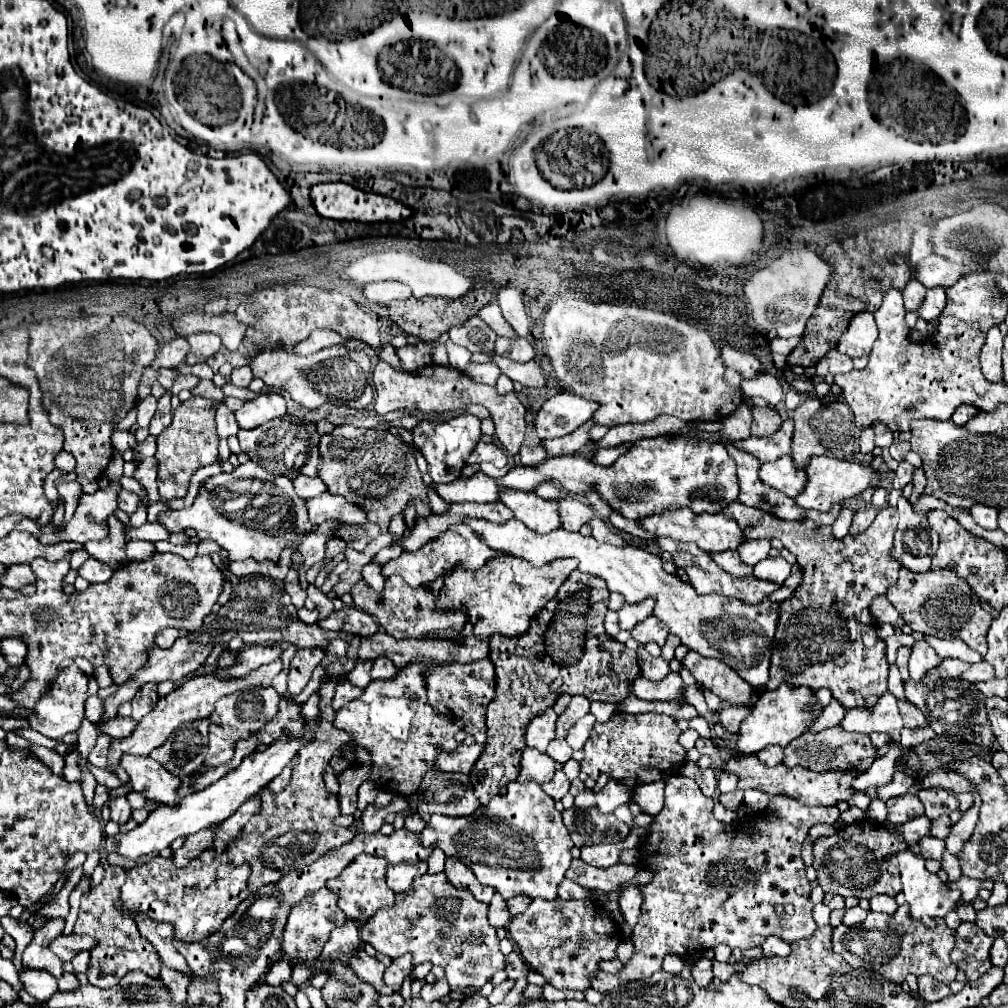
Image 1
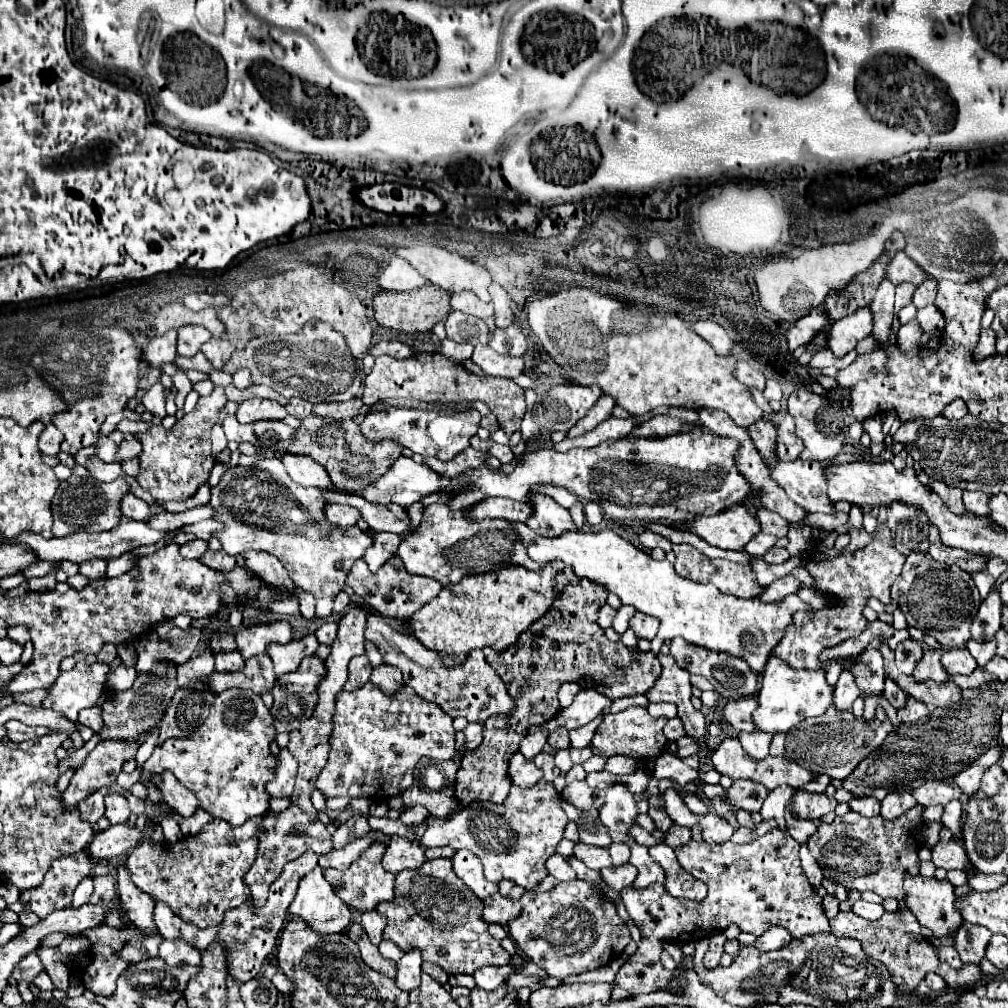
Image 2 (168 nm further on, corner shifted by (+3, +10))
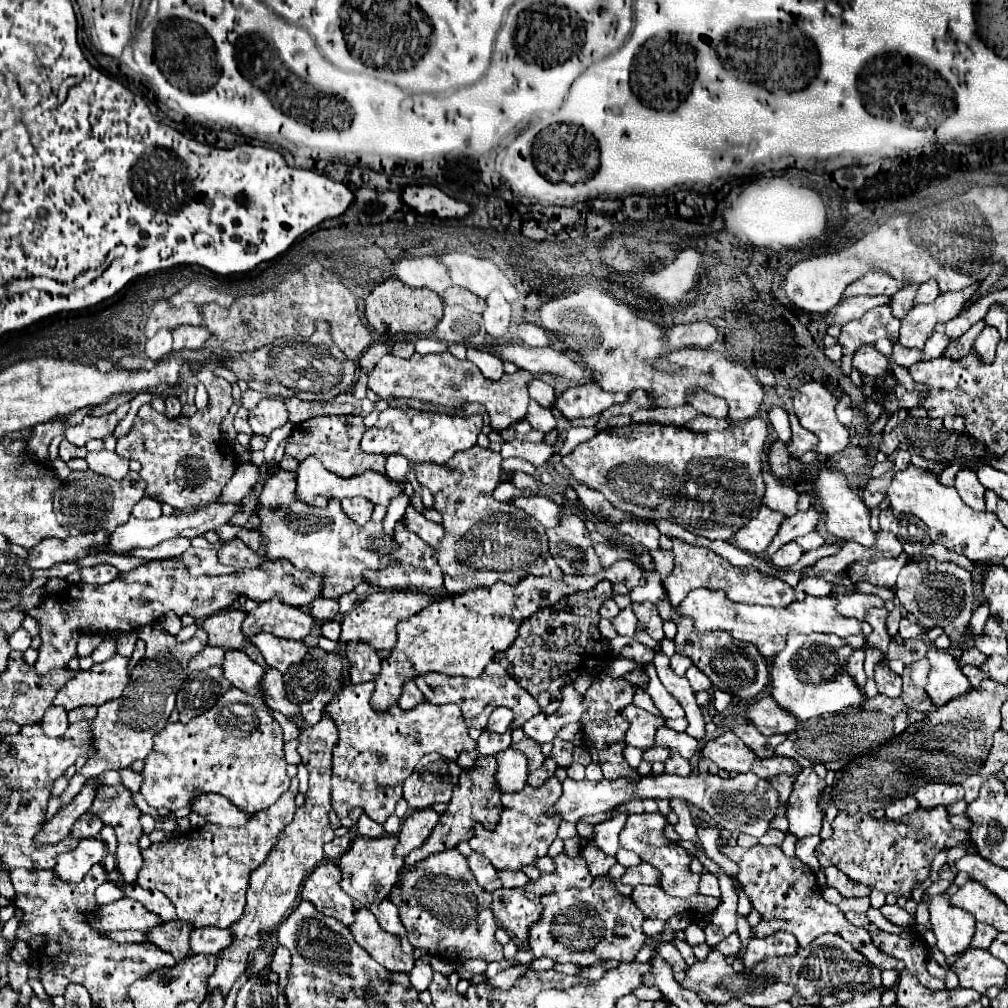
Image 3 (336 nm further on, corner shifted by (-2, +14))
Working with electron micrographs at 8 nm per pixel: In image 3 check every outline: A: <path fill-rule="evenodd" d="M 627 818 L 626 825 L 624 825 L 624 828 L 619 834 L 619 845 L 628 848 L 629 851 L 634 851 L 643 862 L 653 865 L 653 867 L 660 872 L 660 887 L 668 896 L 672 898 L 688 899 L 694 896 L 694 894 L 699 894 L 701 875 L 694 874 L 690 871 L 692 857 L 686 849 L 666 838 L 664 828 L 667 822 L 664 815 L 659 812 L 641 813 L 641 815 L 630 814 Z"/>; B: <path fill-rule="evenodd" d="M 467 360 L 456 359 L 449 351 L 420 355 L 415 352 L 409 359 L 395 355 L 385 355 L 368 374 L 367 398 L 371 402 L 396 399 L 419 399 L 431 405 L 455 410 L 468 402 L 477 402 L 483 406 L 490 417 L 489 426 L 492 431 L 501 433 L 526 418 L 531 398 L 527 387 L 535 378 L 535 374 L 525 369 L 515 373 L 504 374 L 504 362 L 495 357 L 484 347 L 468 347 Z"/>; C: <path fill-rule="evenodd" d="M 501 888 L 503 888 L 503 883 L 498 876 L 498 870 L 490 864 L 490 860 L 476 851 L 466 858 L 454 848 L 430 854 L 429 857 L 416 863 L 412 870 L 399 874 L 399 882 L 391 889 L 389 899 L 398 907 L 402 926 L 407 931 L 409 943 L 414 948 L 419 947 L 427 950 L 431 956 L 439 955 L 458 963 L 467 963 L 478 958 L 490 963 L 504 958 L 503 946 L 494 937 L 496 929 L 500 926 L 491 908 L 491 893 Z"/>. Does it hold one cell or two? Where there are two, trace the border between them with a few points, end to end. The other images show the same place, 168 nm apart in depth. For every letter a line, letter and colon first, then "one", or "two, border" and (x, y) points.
A: one
B: two, border (467, 360), (483, 376), (492, 380), (496, 380), (503, 373)
C: two, border (467, 858), (467, 863), (474, 879), (490, 893)

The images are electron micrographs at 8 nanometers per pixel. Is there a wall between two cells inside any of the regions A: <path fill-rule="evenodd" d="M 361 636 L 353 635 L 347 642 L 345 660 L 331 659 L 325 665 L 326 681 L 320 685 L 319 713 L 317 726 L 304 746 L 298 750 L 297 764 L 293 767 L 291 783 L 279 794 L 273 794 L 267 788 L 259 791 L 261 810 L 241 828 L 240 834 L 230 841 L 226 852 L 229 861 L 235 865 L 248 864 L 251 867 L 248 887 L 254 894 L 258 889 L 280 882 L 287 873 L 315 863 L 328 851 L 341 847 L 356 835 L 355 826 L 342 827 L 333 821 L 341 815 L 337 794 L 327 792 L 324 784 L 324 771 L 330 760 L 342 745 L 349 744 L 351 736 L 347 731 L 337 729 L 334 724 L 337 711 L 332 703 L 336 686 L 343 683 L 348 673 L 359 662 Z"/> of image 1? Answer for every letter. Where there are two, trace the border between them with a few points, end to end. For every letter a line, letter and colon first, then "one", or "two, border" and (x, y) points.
A: one

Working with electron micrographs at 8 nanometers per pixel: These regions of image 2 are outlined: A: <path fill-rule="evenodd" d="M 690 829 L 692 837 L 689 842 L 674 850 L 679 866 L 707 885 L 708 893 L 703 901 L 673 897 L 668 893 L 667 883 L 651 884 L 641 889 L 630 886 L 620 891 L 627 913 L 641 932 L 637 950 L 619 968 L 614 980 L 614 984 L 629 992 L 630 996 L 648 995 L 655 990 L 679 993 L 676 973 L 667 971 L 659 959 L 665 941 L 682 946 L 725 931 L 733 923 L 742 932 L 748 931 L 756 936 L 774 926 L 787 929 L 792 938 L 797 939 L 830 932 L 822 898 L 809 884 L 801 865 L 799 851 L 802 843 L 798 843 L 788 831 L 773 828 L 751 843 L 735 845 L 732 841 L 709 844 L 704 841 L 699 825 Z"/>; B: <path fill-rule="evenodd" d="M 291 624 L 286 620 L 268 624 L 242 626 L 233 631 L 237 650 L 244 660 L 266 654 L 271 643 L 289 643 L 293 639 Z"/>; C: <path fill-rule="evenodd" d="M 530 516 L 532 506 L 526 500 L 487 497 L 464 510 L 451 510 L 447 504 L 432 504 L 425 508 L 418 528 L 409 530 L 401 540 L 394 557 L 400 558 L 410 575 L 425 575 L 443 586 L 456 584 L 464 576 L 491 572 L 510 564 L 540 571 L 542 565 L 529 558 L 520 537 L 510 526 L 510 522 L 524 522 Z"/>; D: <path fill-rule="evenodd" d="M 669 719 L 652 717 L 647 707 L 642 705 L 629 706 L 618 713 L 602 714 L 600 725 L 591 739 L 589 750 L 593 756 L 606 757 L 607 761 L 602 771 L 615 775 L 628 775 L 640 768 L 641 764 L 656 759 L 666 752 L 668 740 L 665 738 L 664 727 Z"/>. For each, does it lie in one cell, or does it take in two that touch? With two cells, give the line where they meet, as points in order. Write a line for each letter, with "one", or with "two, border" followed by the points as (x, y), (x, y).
A: one
B: one
C: two, border (464, 509), (465, 515), (468, 518), (477, 520), (482, 518), (504, 518), (509, 522)
D: two, border (607, 758), (612, 754), (623, 754), (641, 763)

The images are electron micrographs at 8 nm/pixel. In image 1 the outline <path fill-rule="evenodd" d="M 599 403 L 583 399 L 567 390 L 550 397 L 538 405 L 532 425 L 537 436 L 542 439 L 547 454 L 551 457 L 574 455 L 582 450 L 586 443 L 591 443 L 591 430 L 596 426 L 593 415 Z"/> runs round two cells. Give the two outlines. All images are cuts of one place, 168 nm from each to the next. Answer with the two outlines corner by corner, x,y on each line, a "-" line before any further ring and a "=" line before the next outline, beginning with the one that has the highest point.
567,390
550,397
538,405
532,425
542,442
560,438
578,429
593,418
599,403
583,399
=
593,418
588,419
569,435
545,440
543,446
551,457
574,455
580,452
586,443
591,443
591,430
594,426
596,424

